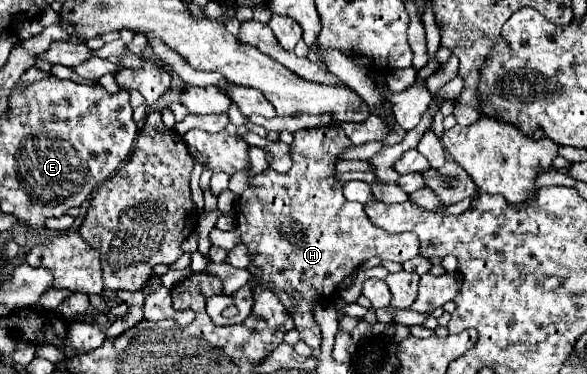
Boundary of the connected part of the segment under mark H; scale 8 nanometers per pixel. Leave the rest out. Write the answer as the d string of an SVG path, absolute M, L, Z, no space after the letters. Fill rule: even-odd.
M322 125L312 129L300 129L294 133L294 141L290 143L290 157L292 169L288 173L276 173L270 167L260 175L250 177L246 183L244 193L236 203L236 229L234 231L221 231L215 227L210 232L210 242L226 251L232 251L236 245L246 245L250 253L248 271L254 275L246 285L242 285L234 295L214 295L206 301L208 315L216 325L236 325L250 315L250 305L254 297L254 287L272 283L274 287L284 289L294 299L294 309L290 311L294 319L294 329L300 333L300 339L316 349L320 347L320 327L314 323L314 305L330 301L338 293L338 285L350 277L366 259L380 257L384 261L404 263L418 255L418 239L414 233L400 233L390 235L384 229L378 229L364 213L362 203L348 203L342 195L342 183L336 181L334 163L338 161L336 155L350 147L350 139L344 135L340 125Z

